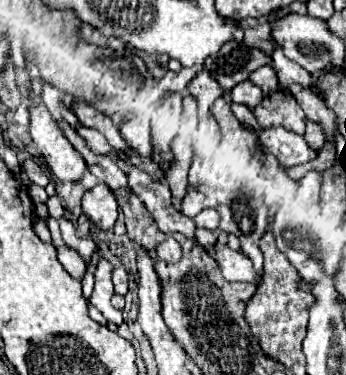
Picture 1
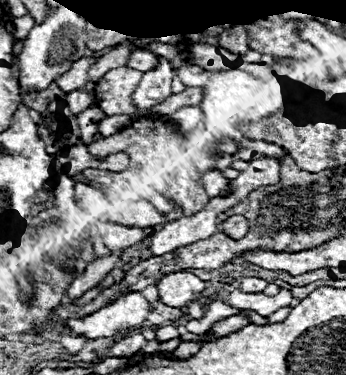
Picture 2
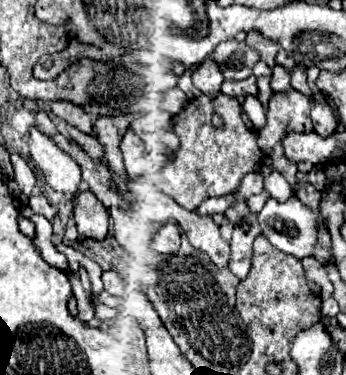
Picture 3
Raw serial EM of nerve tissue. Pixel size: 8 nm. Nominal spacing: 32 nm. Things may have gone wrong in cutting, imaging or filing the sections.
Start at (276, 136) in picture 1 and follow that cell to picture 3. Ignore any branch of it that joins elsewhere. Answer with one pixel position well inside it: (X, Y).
(298, 147)

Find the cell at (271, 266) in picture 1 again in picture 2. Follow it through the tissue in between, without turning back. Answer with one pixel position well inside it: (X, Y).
(320, 135)

